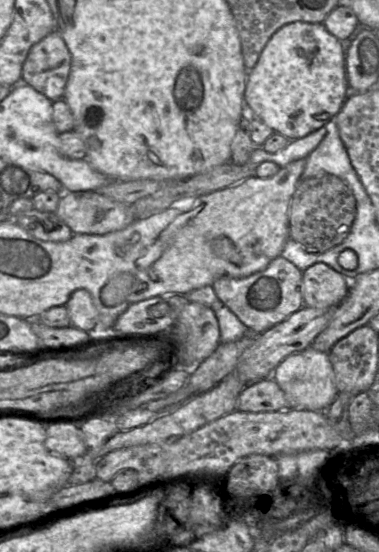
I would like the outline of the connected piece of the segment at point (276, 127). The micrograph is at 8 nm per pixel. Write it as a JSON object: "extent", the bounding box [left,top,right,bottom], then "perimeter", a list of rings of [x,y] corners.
{"extent":[244,21,348,140],"perimeter":[[[295,21],[282,26],[269,39],[264,49],[262,50],[259,59],[253,69],[248,71],[246,88],[244,92],[245,106],[249,107],[255,118],[269,126],[274,132],[279,133],[289,140],[303,138],[317,129],[327,126],[334,122],[334,117],[342,108],[345,100],[348,98],[348,82],[346,77],[345,62],[344,62],[344,44],[335,36],[328,32],[323,23],[308,23]]]}

